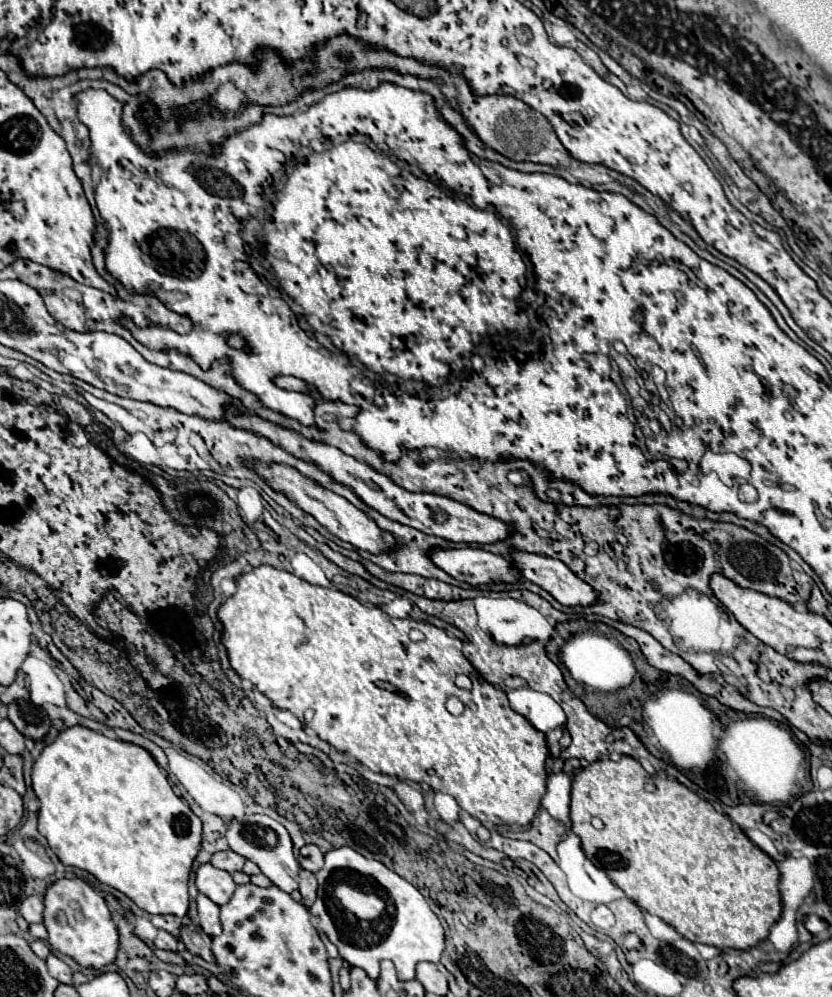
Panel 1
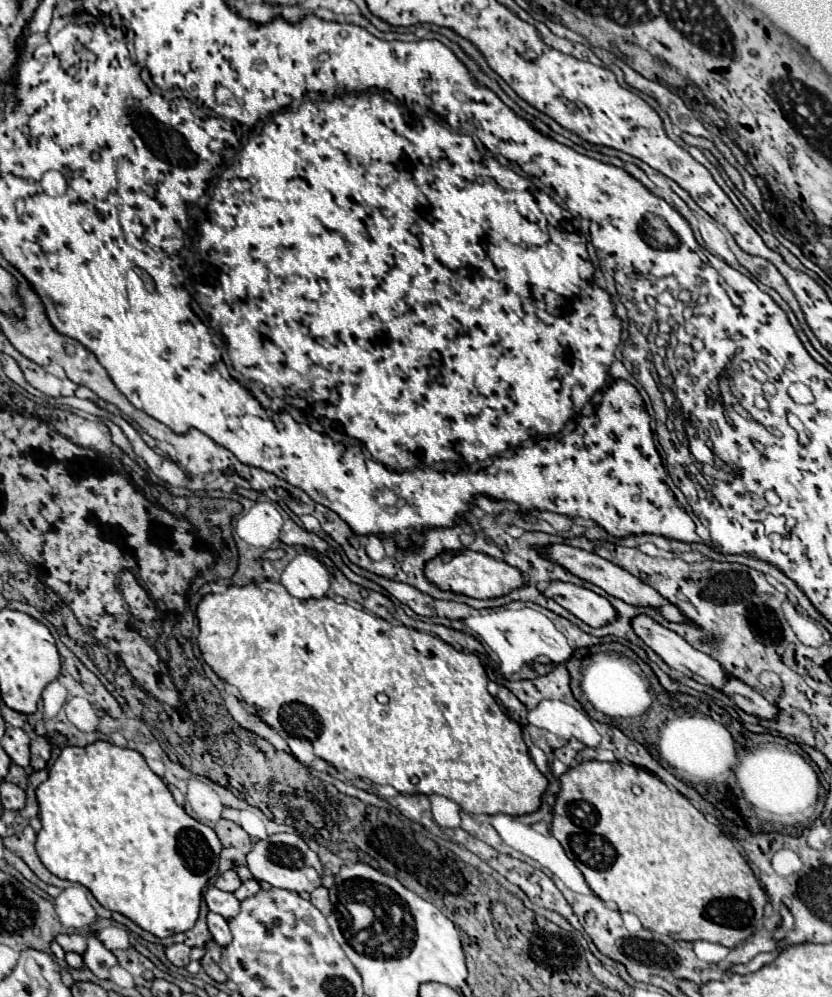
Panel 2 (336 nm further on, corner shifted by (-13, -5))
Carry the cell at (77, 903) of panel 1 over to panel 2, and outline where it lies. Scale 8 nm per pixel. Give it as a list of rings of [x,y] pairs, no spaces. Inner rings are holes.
[[[90,935],[88,937],[88,947],[82,955],[84,959],[84,965],[98,977],[98,979],[108,979],[110,977],[110,969],[114,965],[118,965],[118,959],[114,957],[112,951],[108,951],[104,947],[104,943],[96,937],[96,935]]]

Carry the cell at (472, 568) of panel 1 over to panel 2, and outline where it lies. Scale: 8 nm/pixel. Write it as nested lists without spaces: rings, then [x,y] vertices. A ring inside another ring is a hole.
[[[548,583],[542,595],[548,599],[554,599],[558,605],[568,609],[572,615],[576,615],[590,627],[602,627],[618,615],[616,609],[604,597],[580,585]]]

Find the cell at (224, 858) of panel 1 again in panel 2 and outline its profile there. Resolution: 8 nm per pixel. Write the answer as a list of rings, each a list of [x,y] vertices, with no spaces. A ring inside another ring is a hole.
[[[224,871],[218,879],[216,879],[216,883],[214,883],[218,889],[222,889],[222,891],[230,891],[230,893],[234,893],[240,885],[242,885],[242,881],[240,881],[240,877],[236,875],[236,871]]]

